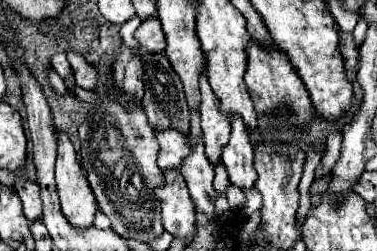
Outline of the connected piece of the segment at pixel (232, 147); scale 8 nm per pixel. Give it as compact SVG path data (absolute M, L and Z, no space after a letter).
M239 114L231 116L231 138L223 148L223 164L227 168L229 180L239 188L251 188L257 180L253 168L253 144L249 140L249 130Z

